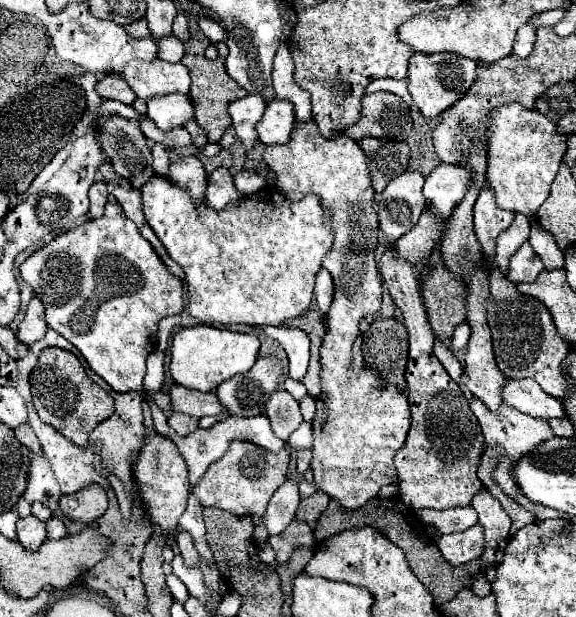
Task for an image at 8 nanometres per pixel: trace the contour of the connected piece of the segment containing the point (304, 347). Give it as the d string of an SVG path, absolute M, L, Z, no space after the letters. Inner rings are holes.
M257 327L257 331L267 337L283 343L283 349L289 359L289 377L301 381L309 367L309 337L301 329L293 327Z

